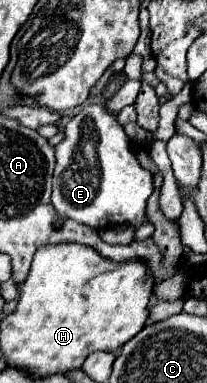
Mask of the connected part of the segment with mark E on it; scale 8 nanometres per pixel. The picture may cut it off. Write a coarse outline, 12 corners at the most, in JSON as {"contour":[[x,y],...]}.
{"contour":[[106,104],[56,146],[52,204],[96,230],[148,222],[154,176]]}

